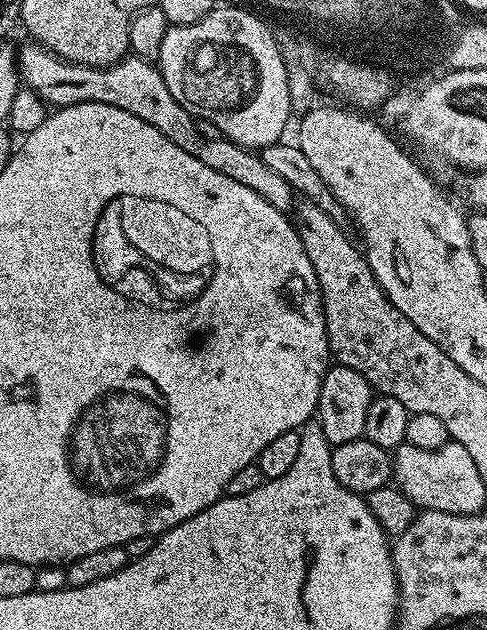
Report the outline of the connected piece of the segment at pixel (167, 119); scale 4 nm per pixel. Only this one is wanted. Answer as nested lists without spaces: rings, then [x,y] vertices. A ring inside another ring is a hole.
[[[36,43],[20,46],[17,54],[17,71],[21,75],[24,88],[32,89],[53,107],[82,105],[84,101],[98,101],[111,107],[119,107],[123,111],[131,111],[135,119],[143,119],[143,123],[151,123],[159,135],[167,135],[175,147],[183,147],[187,155],[195,155],[199,163],[211,167],[211,171],[219,171],[235,183],[243,183],[243,187],[251,187],[255,195],[259,195],[267,203],[271,203],[281,213],[288,214],[295,204],[293,188],[263,163],[261,157],[252,149],[242,149],[226,137],[219,139],[203,139],[199,131],[195,131],[195,118],[167,91],[160,68],[154,62],[144,61],[129,55],[124,61],[114,65],[106,65],[97,69],[93,65],[75,65],[71,61],[63,61],[54,53]]]

